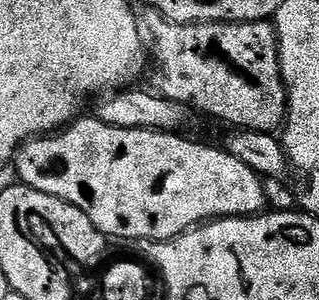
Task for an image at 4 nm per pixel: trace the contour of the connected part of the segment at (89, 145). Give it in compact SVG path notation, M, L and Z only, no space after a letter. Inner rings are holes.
M79 117L69 124L65 129L57 133L41 136L37 139L28 139L18 149L16 156L16 167L18 163L17 177L23 184L40 193L51 194L52 197L62 199L63 204L75 207L83 215L92 221L94 231L97 234L111 235L114 241L126 241L122 239L146 239L150 243L164 243L167 239L174 239L178 235L183 235L203 223L209 223L215 219L232 219L235 217L245 217L256 215L267 210L266 184L263 176L258 175L244 161L236 161L221 146L209 147L206 143L193 143L190 139L181 139L183 136L178 133L168 131L145 131L144 129L120 129L116 125L104 125L104 121L93 117Z

